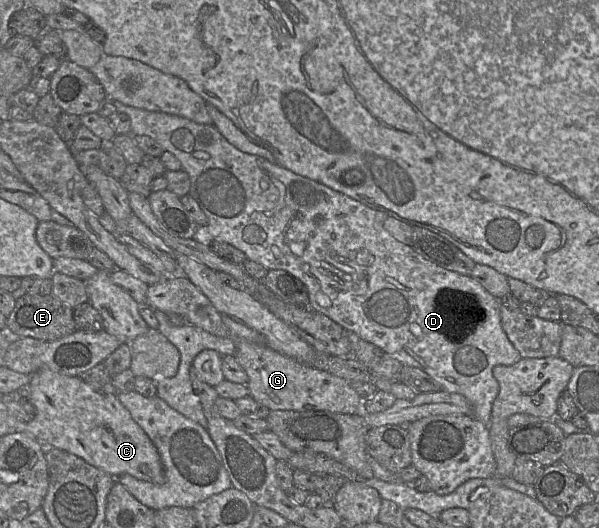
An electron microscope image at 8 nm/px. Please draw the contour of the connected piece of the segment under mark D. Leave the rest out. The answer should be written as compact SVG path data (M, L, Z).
M115 101L114 105L117 112L124 113L130 118L131 134L133 136L146 135L151 137L165 151L171 152L180 161L182 170L187 172L190 177L189 194L199 204L208 219L206 228L200 231L200 234L206 237L208 244L211 241L229 243L241 250L247 259L261 264L266 269L285 270L298 278L308 289L309 306L313 310L329 317L347 332L353 332L361 339L376 345L400 361L403 366L412 366L423 370L434 379L440 390L463 395L472 405L472 416L489 428L492 405L499 393L499 382L493 376L493 368L497 365L511 366L522 358L502 328L500 299L489 293L470 275L462 275L441 268L424 259L411 246L406 246L395 240L384 227L385 216L390 215L371 208L315 180L296 174L276 163L271 163L260 156L240 151L230 144L213 124L199 124L181 116L135 108L118 101Z

